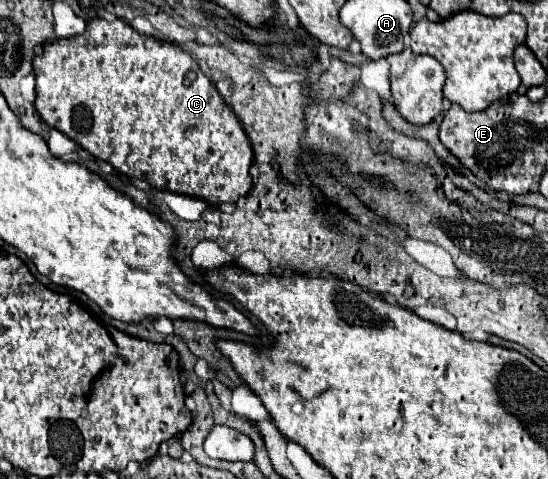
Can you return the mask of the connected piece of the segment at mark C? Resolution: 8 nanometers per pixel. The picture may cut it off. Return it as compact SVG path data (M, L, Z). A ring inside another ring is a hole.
M93 18L87 24L87 32L83 36L79 34L79 36L73 36L73 38L59 38L59 40L53 40L53 42L45 44L43 54L35 56L33 68L35 68L35 78L37 78L35 108L41 116L41 120L47 126L57 128L65 136L69 136L73 142L77 142L91 156L95 156L103 162L109 162L119 174L125 174L129 178L141 178L141 180L149 182L151 186L159 188L159 190L169 190L169 192L175 192L175 194L185 194L185 196L199 198L199 200L207 202L209 206L219 206L223 202L237 202L241 196L249 194L249 190L253 186L253 178L249 174L249 168L253 164L253 146L251 146L239 118L235 118L235 112L231 110L231 106L221 98L221 94L217 92L211 78L207 78L203 74L203 70L199 68L199 64L193 60L193 56L189 52L173 46L171 42L163 42L163 40L157 40L153 36L143 36L143 34L135 32L123 20L107 22L103 18Z

